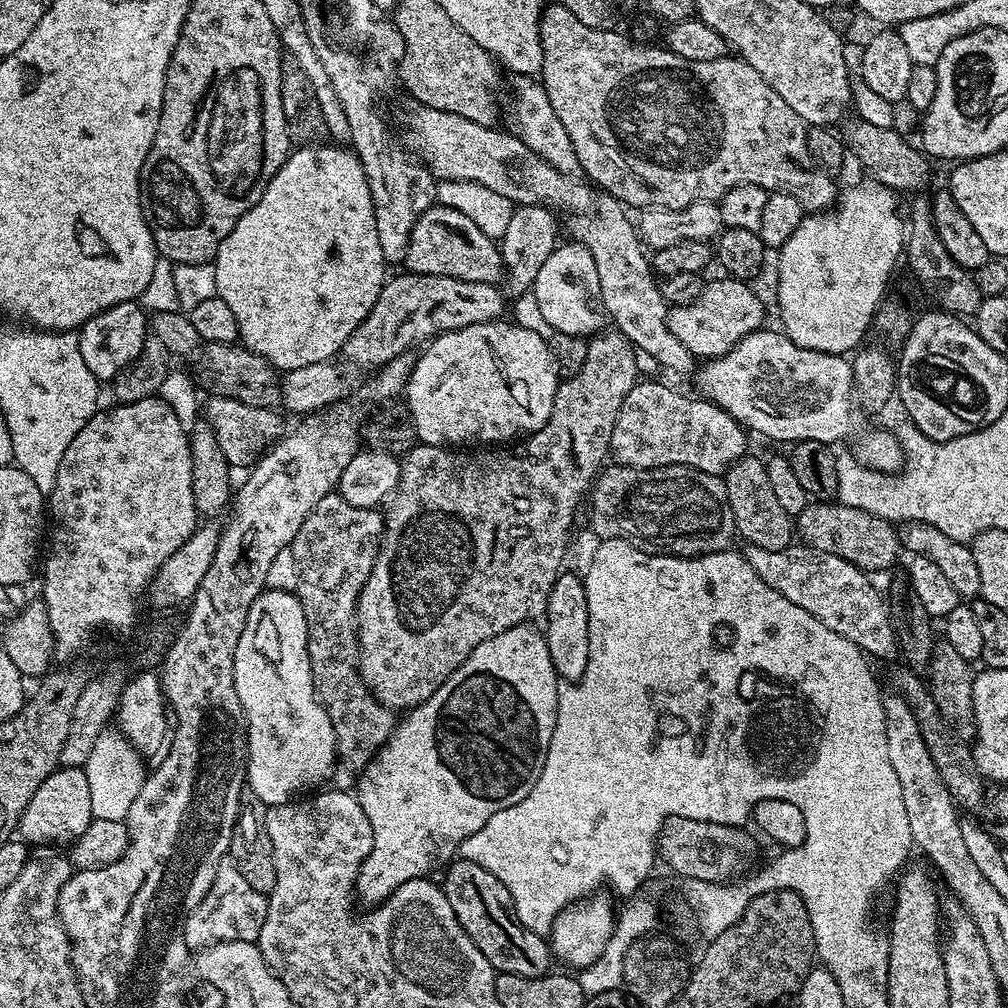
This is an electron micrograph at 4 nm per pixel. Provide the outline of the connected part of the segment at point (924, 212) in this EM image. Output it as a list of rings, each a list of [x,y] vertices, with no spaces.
[[[917,195],[912,204],[912,220],[906,224],[906,264],[912,267],[921,286],[937,300],[939,307],[945,312],[951,312],[961,318],[975,317],[982,299],[978,290],[975,275],[969,269],[958,266],[946,246],[942,246],[942,238],[938,238],[938,230],[934,230],[934,218],[929,197]]]

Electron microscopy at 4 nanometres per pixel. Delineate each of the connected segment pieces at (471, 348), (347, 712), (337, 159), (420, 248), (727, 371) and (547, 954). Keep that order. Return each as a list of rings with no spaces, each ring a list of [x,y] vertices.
[[[491,320],[462,330],[443,332],[423,349],[425,352],[420,357],[415,357],[406,397],[408,412],[416,423],[415,439],[419,443],[468,446],[471,440],[481,440],[484,443],[481,445],[496,446],[527,437],[548,424],[558,387],[558,365],[549,341],[515,322],[504,323]]]
[[[333,494],[322,498],[322,502],[312,508],[312,513],[308,515],[306,522],[302,522],[302,530],[298,530],[291,546],[298,566],[298,586],[294,594],[300,599],[308,627],[312,685],[317,700],[334,726],[339,759],[349,760],[357,766],[367,764],[378,749],[388,743],[398,723],[397,713],[385,704],[379,704],[372,696],[372,691],[364,685],[360,676],[360,641],[356,634],[356,603],[366,586],[366,580],[374,570],[383,534],[384,516],[376,508],[352,506],[343,496]]]
[[[324,144],[321,148],[300,148],[289,155],[288,160],[274,174],[274,178],[266,186],[262,198],[242,218],[235,220],[234,230],[222,242],[222,246],[216,251],[214,267],[216,270],[216,295],[228,306],[231,313],[237,319],[237,330],[239,339],[245,348],[250,349],[254,354],[266,358],[273,368],[281,373],[289,372],[302,366],[310,366],[314,362],[328,362],[332,356],[343,349],[346,338],[354,334],[354,330],[364,321],[366,314],[374,306],[378,294],[382,290],[386,279],[386,263],[379,245],[378,229],[375,226],[374,206],[371,202],[370,186],[367,185],[366,174],[359,158],[355,152],[344,148],[331,148]]]
[[[441,204],[431,206],[416,221],[409,236],[403,263],[409,272],[438,274],[442,277],[487,284],[499,283],[503,279],[505,269],[499,245],[487,238],[466,214]]]
[[[783,331],[752,332],[742,342],[735,344],[724,356],[714,356],[703,361],[695,373],[700,383],[699,395],[726,411],[744,426],[749,433],[761,432],[772,440],[817,440],[829,446],[836,446],[839,440],[852,436],[859,426],[856,417],[857,401],[854,399],[852,365],[844,356],[826,354],[818,350],[806,350],[798,346]]]
[[[457,858],[447,865],[443,876],[444,893],[450,906],[454,906],[458,922],[462,922],[462,930],[470,934],[474,946],[486,954],[486,962],[490,962],[497,973],[518,974],[522,978],[549,975],[551,968],[548,967],[554,964],[549,941],[522,926],[514,910],[510,890],[506,890],[506,886],[502,886],[502,882],[498,882],[490,870],[482,870],[478,862]]]

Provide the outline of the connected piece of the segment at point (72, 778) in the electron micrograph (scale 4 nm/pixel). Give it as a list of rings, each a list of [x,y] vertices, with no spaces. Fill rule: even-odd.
[[[62,766],[48,775],[45,782],[35,791],[34,798],[27,804],[18,821],[17,831],[25,843],[34,846],[47,841],[68,846],[86,832],[86,827],[93,818],[90,787],[83,768]]]

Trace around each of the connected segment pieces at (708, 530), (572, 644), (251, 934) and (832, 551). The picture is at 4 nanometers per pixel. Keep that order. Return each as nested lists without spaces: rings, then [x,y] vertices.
[[[686,466],[611,467],[597,475],[590,489],[588,524],[596,538],[624,540],[653,554],[691,558],[723,552],[737,535],[721,477]]]
[[[561,571],[550,590],[548,605],[542,617],[543,623],[545,622],[542,624],[542,631],[557,677],[564,682],[575,682],[583,678],[590,662],[590,610],[583,579],[568,571]]]
[[[225,858],[220,861],[206,898],[202,898],[202,902],[198,902],[198,906],[184,920],[184,941],[192,950],[211,948],[213,944],[250,944],[259,941],[267,909],[267,895],[254,890],[254,886],[250,886],[250,882],[242,878],[242,870],[238,870],[235,862]]]
[[[810,502],[802,514],[795,517],[794,528],[807,547],[815,552],[825,552],[831,556],[842,558],[851,564],[857,564],[869,574],[880,572],[883,568],[888,568],[896,560],[896,555],[901,555],[900,537],[893,521],[883,520],[881,516],[870,514],[866,510],[858,510],[854,506],[846,506],[843,502]]]

